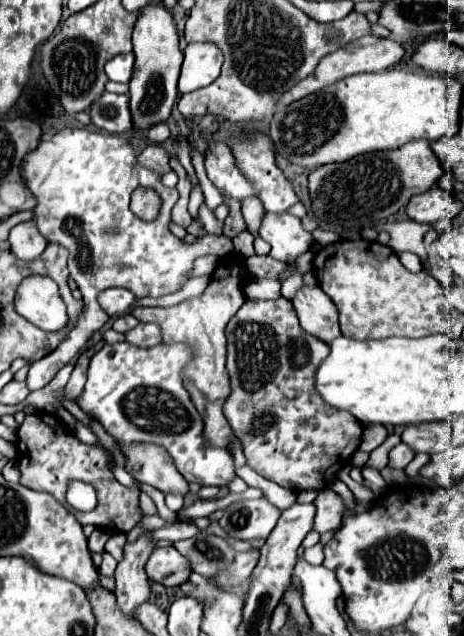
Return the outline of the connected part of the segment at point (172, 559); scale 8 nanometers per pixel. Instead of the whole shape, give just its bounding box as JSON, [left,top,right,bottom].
[146,546,192,586]

